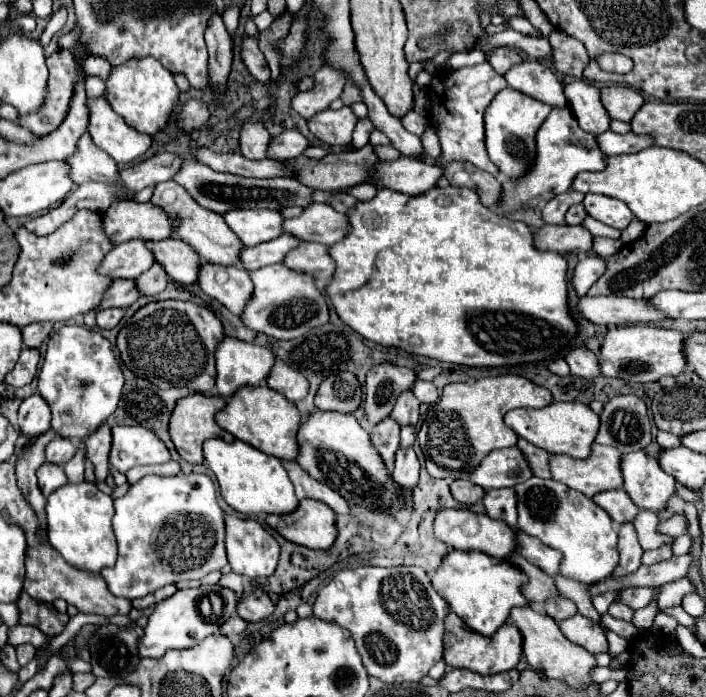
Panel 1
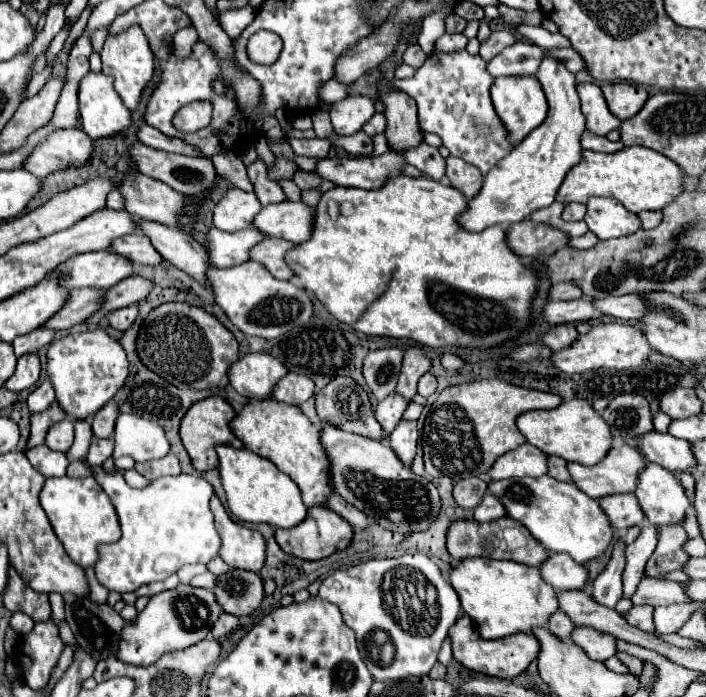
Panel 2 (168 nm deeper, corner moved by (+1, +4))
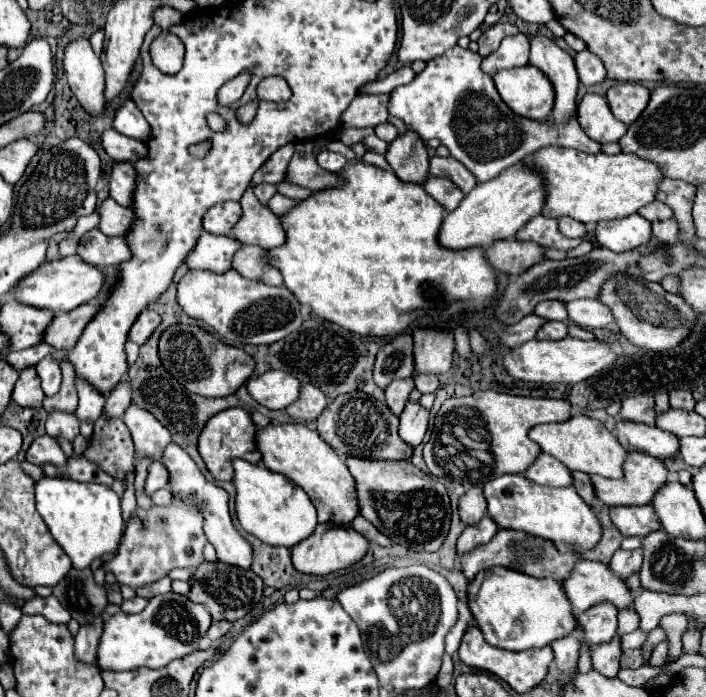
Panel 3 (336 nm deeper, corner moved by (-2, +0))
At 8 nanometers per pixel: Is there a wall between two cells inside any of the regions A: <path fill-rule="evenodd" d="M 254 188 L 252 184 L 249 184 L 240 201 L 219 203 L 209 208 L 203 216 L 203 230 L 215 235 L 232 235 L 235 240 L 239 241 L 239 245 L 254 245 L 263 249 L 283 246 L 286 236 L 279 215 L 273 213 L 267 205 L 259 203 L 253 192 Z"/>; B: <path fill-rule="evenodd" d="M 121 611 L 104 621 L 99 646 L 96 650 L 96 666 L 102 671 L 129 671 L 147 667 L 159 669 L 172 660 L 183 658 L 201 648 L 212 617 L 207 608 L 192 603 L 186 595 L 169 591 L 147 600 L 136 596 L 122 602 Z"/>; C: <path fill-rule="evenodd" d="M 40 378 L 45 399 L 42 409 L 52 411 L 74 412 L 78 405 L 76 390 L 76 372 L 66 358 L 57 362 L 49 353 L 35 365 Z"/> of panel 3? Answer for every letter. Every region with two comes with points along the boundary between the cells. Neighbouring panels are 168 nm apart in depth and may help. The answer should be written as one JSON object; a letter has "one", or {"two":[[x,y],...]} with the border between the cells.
{"A":{"two":[[240,201],[241,215],[230,229],[230,234]]},"B":{"two":[[148,600],[146,606],[136,613],[121,611]]},"C":{"two":[[59,362],[61,380],[58,390],[46,397]]}}

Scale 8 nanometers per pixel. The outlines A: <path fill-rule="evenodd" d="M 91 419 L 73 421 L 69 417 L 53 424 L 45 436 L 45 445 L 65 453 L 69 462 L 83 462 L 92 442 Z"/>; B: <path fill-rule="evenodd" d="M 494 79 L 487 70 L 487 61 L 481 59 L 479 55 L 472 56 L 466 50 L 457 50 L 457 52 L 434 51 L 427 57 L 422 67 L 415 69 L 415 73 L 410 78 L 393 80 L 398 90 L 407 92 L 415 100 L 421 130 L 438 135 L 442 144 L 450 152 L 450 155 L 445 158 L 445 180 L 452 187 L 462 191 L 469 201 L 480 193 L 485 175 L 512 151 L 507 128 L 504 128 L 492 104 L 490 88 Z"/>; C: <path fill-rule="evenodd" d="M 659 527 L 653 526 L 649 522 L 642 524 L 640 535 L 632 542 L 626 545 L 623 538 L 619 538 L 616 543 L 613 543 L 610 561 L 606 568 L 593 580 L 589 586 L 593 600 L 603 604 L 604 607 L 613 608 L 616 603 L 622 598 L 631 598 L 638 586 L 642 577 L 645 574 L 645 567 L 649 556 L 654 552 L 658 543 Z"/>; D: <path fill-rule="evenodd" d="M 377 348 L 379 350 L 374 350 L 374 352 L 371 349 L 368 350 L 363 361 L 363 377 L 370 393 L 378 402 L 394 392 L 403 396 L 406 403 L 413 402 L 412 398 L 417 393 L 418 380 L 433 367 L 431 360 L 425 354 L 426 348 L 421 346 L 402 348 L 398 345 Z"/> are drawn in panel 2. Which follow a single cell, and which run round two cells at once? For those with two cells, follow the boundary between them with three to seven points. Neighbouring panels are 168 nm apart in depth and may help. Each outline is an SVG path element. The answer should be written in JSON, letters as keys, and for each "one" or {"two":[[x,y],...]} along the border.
{"A":{"two":[[75,421],[71,445],[64,452]]},"B":{"two":[[450,155],[455,155],[472,163],[484,175]]},"C":{"two":[[627,545],[624,548],[625,565],[622,573],[621,594],[623,596]]},"D":{"two":[[404,348],[402,365],[394,388],[395,391]]}}

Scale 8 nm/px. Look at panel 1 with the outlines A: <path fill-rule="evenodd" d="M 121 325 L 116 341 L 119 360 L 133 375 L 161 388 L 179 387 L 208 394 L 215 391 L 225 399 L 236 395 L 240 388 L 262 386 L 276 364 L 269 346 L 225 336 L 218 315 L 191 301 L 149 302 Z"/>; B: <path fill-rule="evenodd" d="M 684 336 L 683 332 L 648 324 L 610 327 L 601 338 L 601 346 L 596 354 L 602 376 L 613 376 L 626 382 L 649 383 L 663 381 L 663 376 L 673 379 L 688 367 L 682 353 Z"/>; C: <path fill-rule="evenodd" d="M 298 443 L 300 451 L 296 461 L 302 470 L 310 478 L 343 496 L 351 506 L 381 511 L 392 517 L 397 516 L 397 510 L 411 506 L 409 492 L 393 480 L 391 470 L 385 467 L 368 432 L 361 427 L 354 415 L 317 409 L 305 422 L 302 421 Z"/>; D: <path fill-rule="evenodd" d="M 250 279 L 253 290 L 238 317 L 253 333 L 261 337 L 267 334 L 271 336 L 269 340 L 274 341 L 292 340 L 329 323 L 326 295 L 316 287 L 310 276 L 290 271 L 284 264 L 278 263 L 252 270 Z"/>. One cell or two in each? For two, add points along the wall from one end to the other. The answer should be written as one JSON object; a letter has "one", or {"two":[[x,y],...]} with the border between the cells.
{"A":{"two":[[225,336],[216,346],[214,352],[215,390]]},"B":"one","C":"one","D":"one"}

